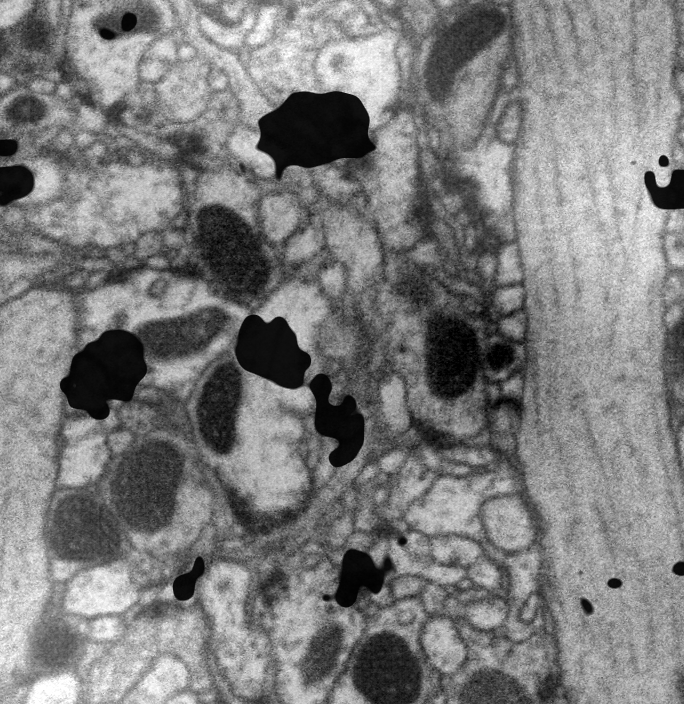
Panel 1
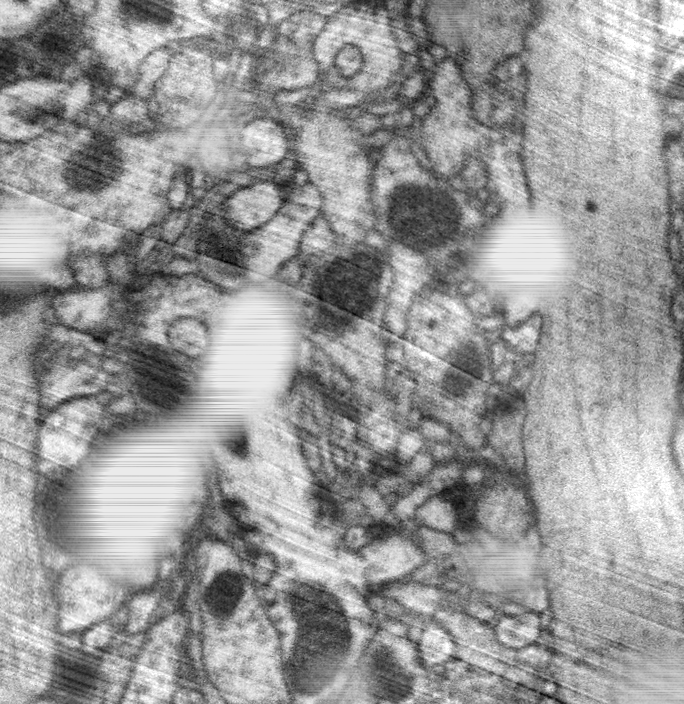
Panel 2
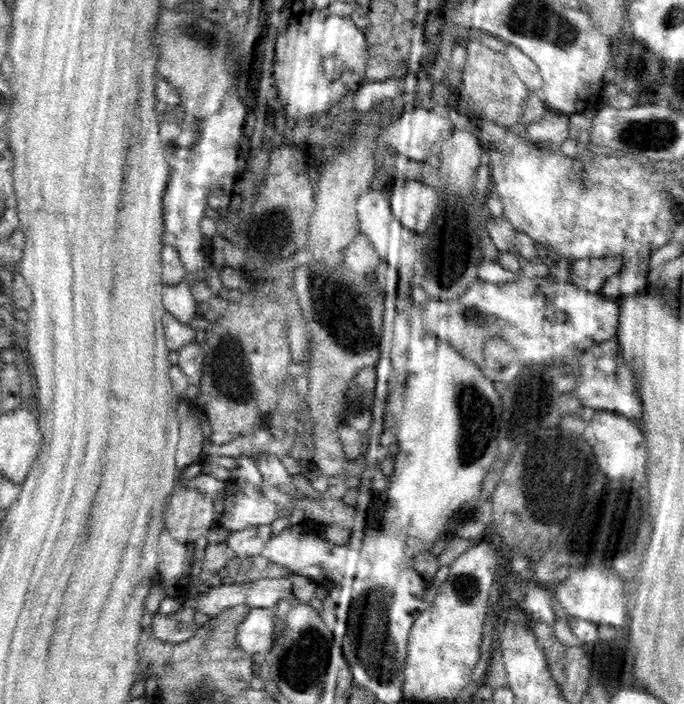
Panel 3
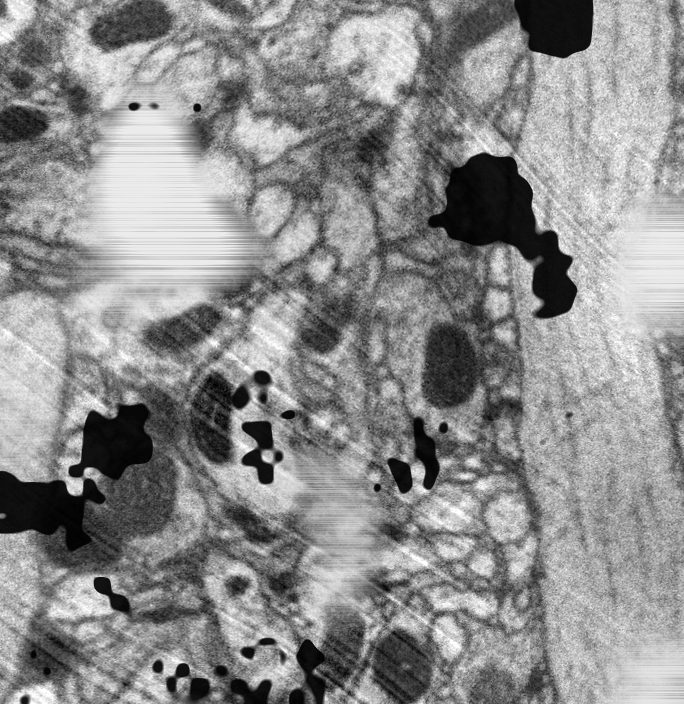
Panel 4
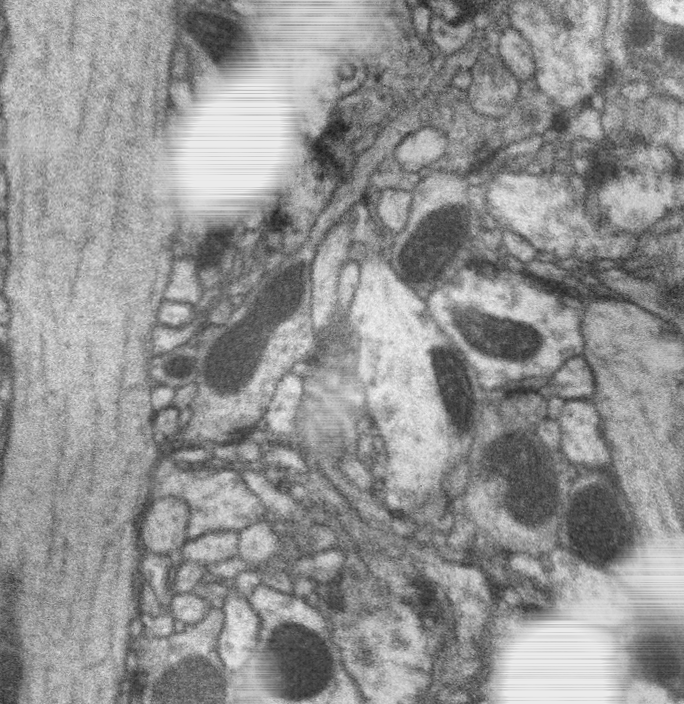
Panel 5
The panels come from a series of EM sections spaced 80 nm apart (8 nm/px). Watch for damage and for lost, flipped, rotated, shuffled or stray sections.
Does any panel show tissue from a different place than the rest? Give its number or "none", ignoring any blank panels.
none

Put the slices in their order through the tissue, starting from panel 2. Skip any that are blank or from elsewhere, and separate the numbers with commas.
2, 3, 4, 1, 5

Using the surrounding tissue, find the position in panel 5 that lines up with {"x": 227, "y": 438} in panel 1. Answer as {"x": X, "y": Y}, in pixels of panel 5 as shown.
{"x": 450, "y": 430}

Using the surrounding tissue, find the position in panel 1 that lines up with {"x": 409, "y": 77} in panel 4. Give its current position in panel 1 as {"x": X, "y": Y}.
{"x": 394, "y": 97}

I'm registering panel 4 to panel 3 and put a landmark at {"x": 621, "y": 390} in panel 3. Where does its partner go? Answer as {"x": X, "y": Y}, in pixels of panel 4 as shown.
{"x": 71, "y": 408}

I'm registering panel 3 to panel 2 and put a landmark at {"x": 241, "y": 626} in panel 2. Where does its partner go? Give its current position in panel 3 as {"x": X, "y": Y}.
{"x": 446, "y": 619}

